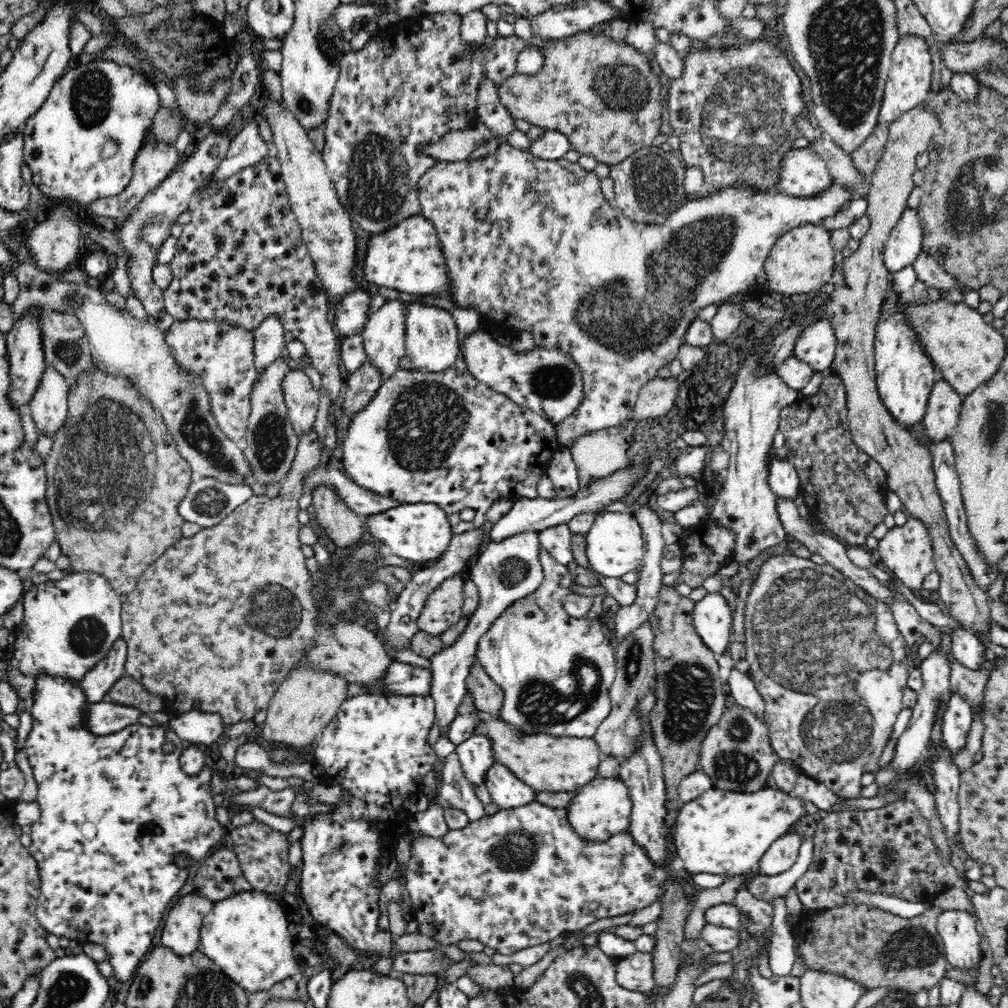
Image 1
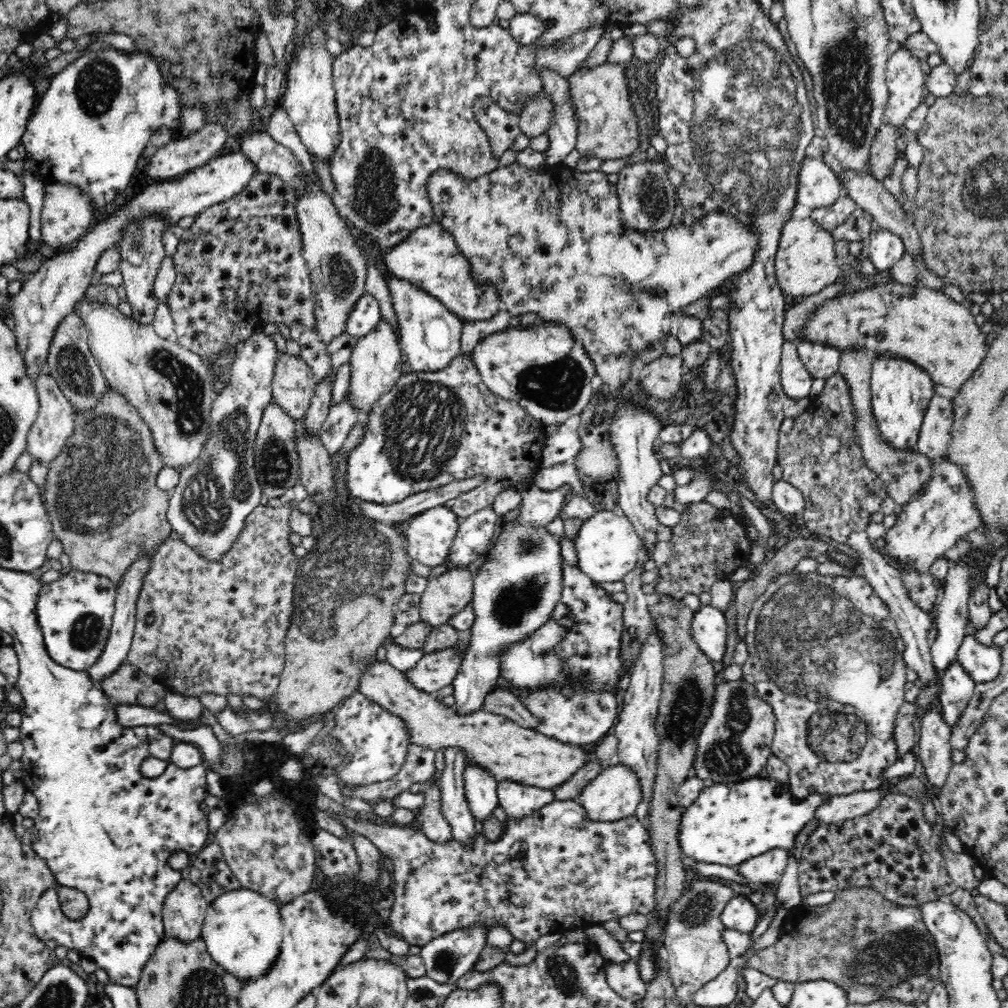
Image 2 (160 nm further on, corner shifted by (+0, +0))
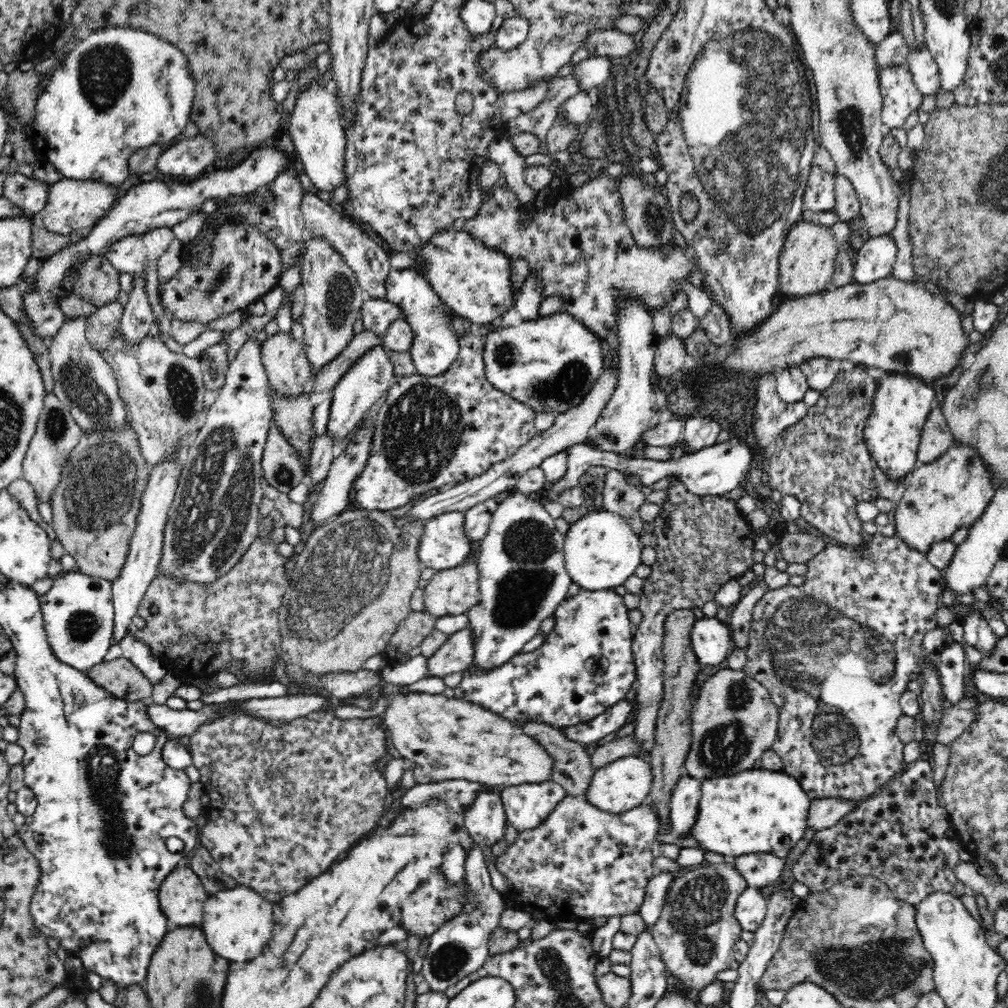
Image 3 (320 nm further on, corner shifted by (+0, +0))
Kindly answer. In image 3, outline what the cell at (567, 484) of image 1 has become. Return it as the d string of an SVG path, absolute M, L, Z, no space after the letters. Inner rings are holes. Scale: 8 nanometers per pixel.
M572 583L566 598L554 612L554 629L545 636L538 649L533 652L520 652L509 662L494 666L490 670L479 670L473 664L464 671L461 682L453 688L454 696L490 710L520 729L528 722L538 722L563 734L568 728L588 724L600 714L606 714L617 702L631 697L637 672L634 652L631 650L634 628L628 612L623 596L616 594L614 589L590 592L582 589L579 584Z

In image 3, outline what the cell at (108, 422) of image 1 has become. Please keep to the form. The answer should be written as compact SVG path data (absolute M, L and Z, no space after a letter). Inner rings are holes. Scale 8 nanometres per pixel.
M130 423L119 431L104 429L83 434L71 450L51 498L51 526L66 553L75 558L78 571L110 582L118 579L150 470Z

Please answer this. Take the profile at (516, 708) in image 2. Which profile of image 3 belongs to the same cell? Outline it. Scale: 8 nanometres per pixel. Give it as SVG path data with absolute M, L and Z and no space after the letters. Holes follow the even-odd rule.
M528 722L522 730L524 734L530 735L530 738L533 738L538 745L548 751L548 756L552 759L550 780L560 784L567 794L572 797L586 798L596 768L592 766L591 756L584 749L584 745L567 739L558 730L538 722Z

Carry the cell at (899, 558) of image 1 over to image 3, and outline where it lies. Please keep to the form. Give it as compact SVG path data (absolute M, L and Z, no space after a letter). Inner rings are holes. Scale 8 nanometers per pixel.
M954 440L952 446L942 456L920 466L910 474L908 486L895 510L897 535L912 548L926 554L932 542L951 538L954 530L962 526L970 527L978 520L994 496L996 490L994 477L993 470L981 459L975 448Z

